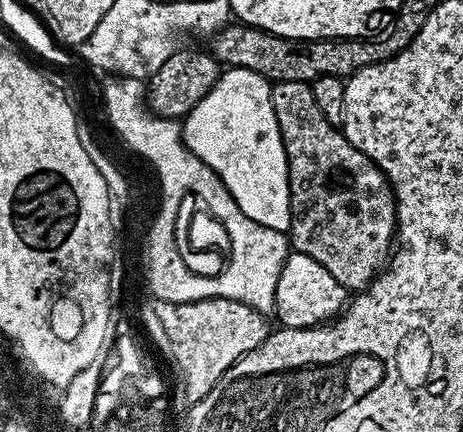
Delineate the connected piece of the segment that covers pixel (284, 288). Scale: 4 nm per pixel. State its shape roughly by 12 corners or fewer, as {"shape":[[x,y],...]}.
{"shape":[[292,251],[274,317],[285,329],[333,320],[349,290],[318,259]]}

